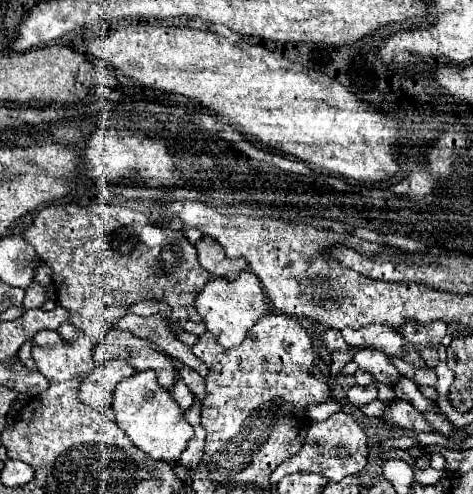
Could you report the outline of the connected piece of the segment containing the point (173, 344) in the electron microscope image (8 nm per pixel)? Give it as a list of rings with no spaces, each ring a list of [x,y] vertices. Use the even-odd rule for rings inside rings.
[[[127,314],[125,318],[121,318],[115,324],[115,330],[129,330],[133,334],[137,334],[139,338],[145,338],[149,342],[153,342],[155,346],[159,346],[161,350],[165,350],[169,356],[181,360],[183,364],[187,364],[189,368],[197,370],[203,378],[207,376],[207,366],[203,360],[199,360],[189,346],[181,344],[177,338],[173,338],[167,320],[161,314],[155,316],[135,316],[135,314]]]

